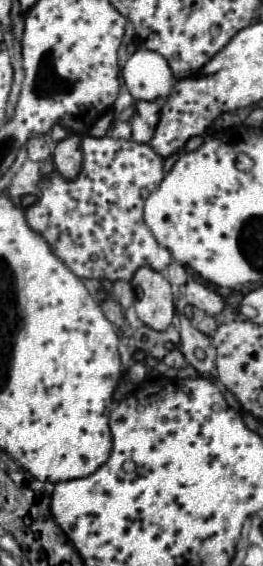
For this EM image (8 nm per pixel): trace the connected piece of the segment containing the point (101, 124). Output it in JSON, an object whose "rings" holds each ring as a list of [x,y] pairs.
{"rings":[[[109,109],[100,116],[90,128],[89,135],[93,137],[102,137],[106,135],[107,130],[112,124],[114,117],[113,109]]]}

